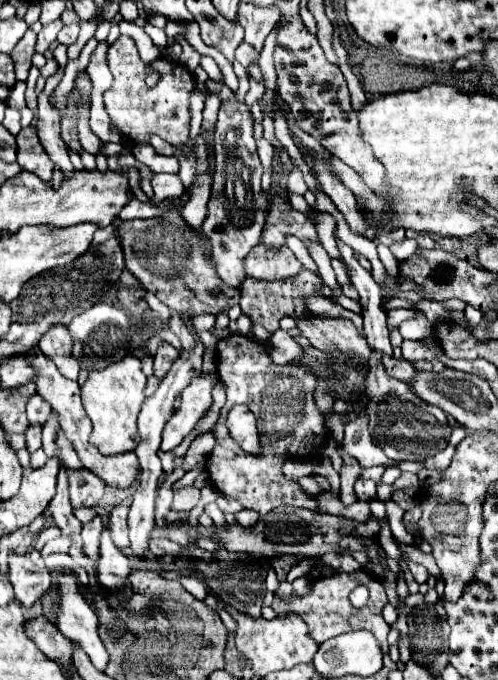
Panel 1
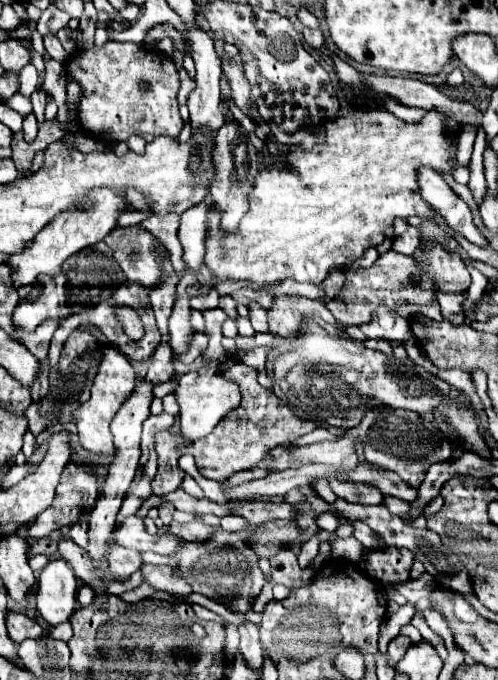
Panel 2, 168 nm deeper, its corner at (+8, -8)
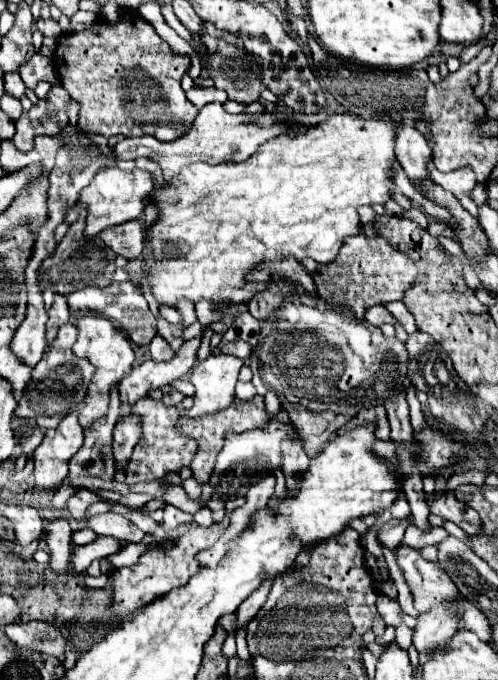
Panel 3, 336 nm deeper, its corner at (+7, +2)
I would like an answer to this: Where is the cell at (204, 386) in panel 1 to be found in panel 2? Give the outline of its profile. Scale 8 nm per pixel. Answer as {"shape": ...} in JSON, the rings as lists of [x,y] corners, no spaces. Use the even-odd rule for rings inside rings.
{"shape":[[[202,368],[198,372],[184,374],[178,382],[176,398],[180,404],[180,418],[178,418],[180,432],[188,440],[208,436],[214,430],[214,426],[224,418],[224,414],[230,414],[232,410],[236,410],[236,406],[240,406],[240,400],[242,400],[236,382],[224,378],[224,374],[214,368]]]}

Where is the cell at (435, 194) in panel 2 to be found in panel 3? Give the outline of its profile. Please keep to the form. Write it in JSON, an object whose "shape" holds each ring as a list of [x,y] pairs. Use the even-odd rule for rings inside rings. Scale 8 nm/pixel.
{"shape":[[[401,124],[401,132],[397,134],[397,160],[401,160],[401,168],[409,176],[409,180],[421,186],[421,180],[431,180],[427,170],[427,162],[433,158],[433,150],[411,124]]]}

